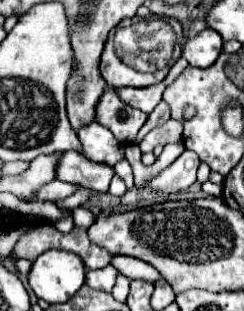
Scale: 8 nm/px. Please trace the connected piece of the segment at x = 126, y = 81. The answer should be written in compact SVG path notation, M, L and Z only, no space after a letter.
M113 37L107 39L105 51L101 55L101 75L107 83L107 87L149 87L157 81L161 81L169 71L169 65L155 73L141 73L129 65L125 65L117 55L113 47Z

